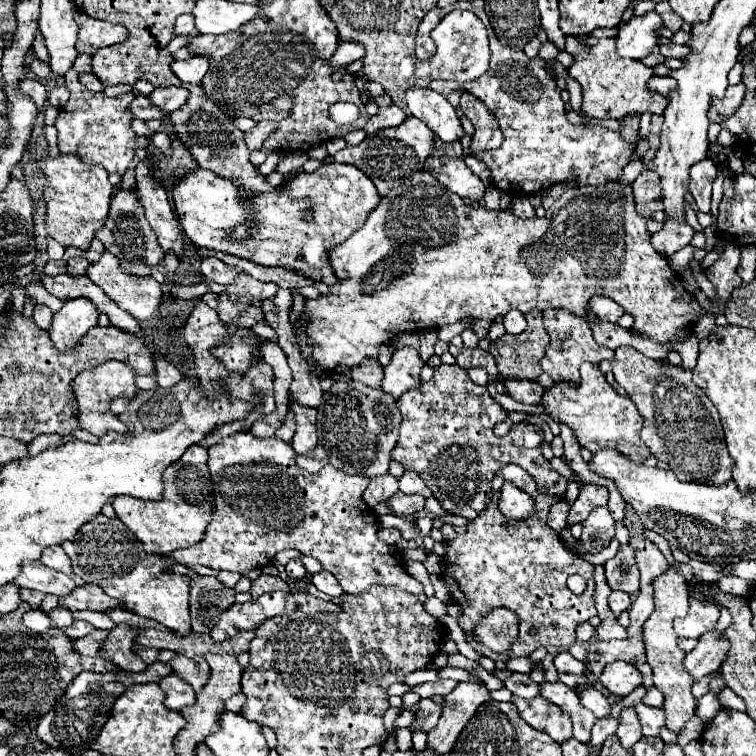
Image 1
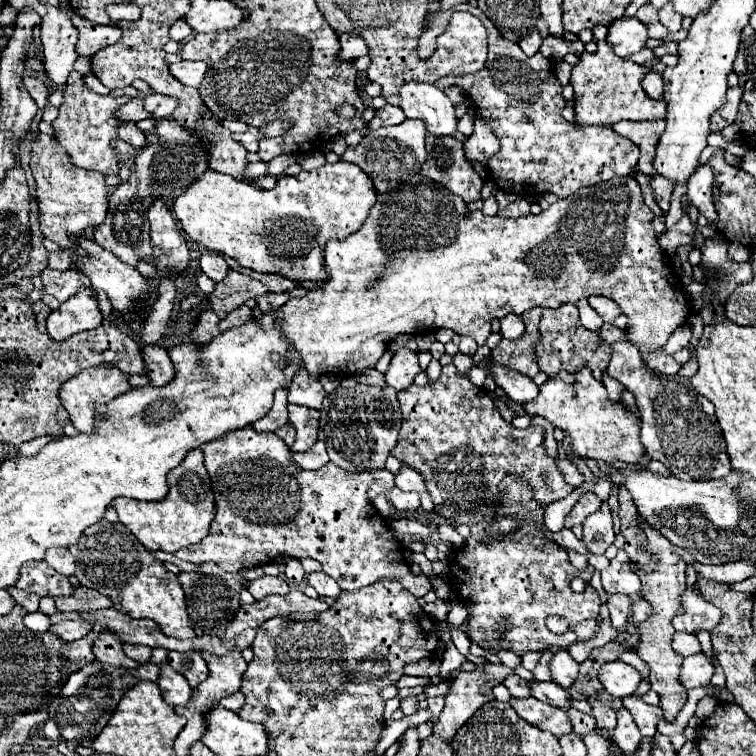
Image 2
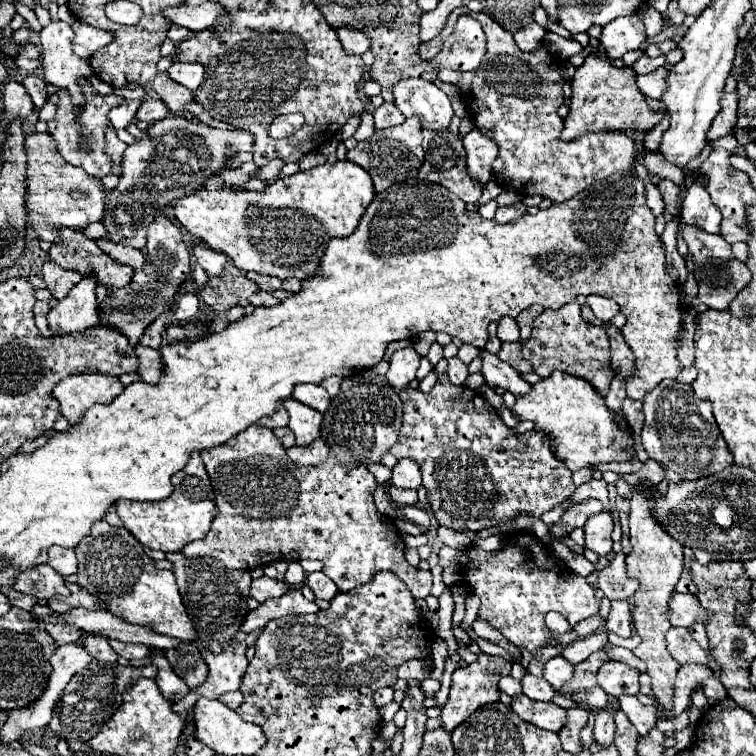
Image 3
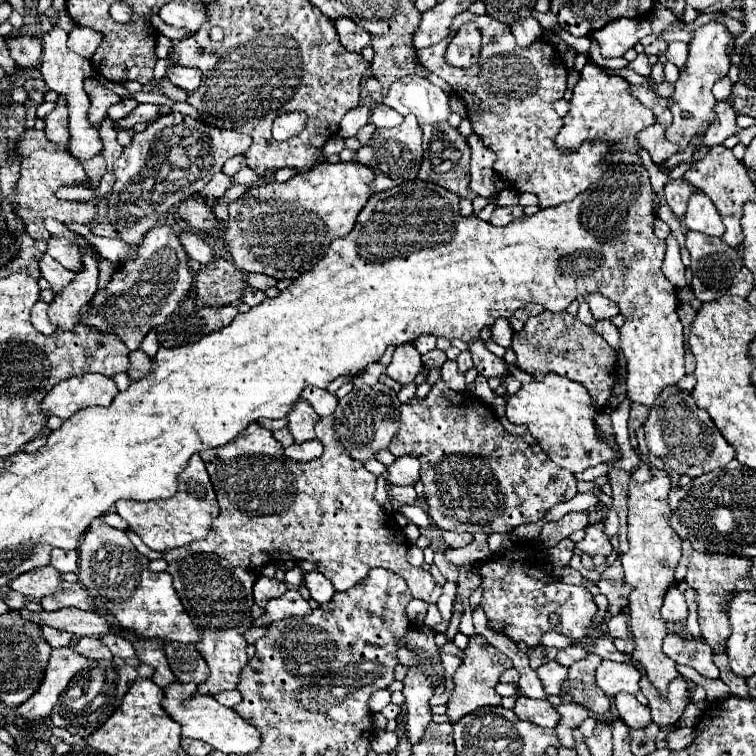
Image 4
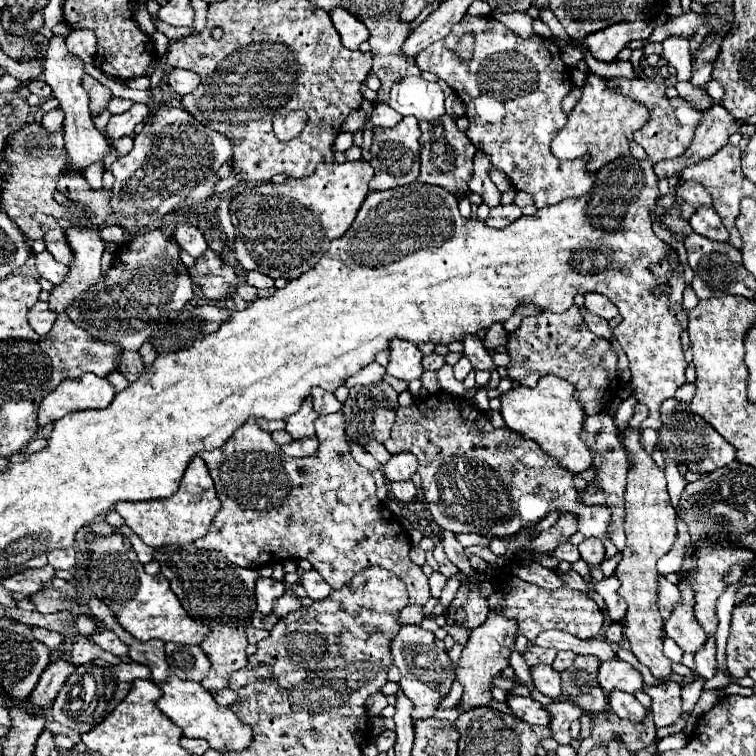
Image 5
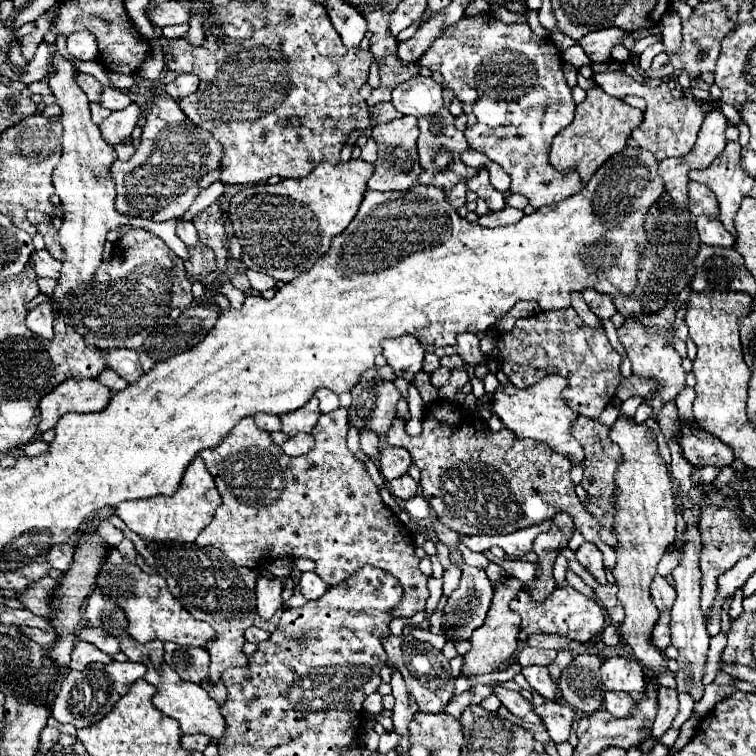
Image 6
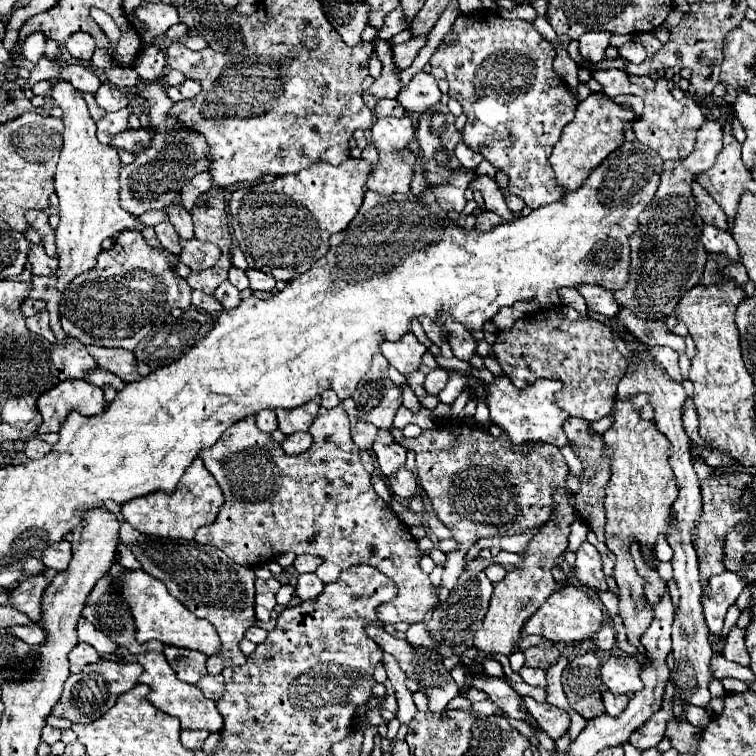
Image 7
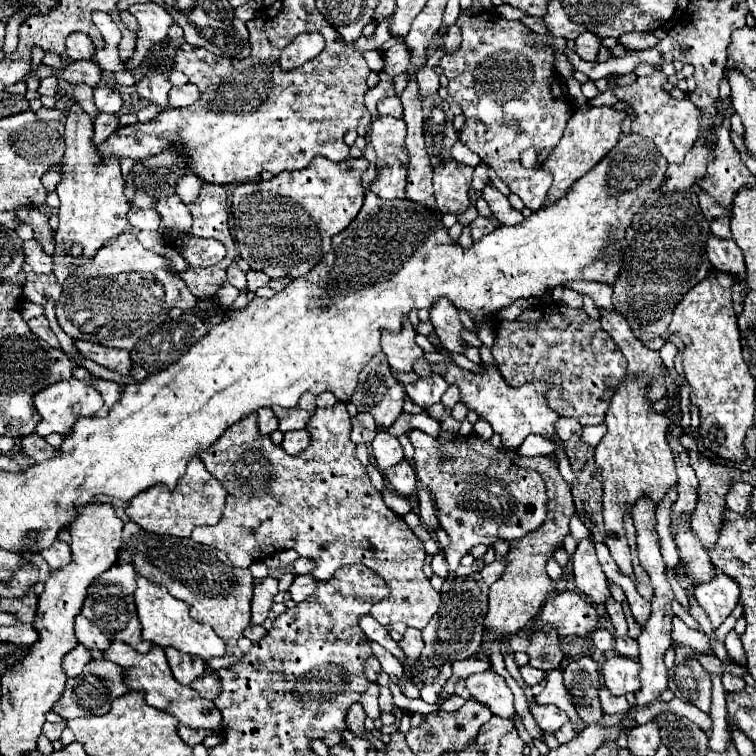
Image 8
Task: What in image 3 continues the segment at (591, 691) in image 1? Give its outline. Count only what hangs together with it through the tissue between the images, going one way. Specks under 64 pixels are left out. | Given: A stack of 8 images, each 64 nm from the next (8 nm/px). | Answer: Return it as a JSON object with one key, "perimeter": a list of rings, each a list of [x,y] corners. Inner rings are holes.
{"perimeter":[[[596,708],[594,710],[594,738],[600,744],[612,744],[614,740],[614,714],[610,708]]]}

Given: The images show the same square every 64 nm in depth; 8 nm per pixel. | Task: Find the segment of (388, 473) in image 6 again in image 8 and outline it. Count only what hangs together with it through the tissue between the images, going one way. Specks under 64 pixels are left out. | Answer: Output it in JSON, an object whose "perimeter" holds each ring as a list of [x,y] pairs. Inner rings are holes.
{"perimeter":[[[388,432],[376,434],[376,438],[372,442],[372,454],[376,458],[376,464],[382,468],[382,472],[392,468],[400,460],[404,460],[404,450],[402,450],[398,438]]]}

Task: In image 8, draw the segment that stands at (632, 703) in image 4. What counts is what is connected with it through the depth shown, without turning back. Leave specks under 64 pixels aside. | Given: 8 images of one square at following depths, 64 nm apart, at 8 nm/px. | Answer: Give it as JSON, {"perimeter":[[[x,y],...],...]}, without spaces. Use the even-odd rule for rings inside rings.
{"perimeter":[[[600,688],[598,692],[600,702],[602,702],[602,710],[604,714],[624,714],[628,710],[628,700],[626,696],[614,696],[612,692],[608,692],[608,688]]]}

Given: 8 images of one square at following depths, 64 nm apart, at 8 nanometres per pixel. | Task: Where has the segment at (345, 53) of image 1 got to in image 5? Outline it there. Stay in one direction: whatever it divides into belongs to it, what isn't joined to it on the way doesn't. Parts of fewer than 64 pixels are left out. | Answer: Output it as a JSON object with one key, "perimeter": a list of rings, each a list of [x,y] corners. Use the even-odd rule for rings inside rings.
{"perimeter":[[[334,8],[330,18],[332,18],[338,34],[342,36],[342,44],[348,50],[358,50],[360,44],[368,40],[368,28],[364,24],[360,24],[358,20],[354,20],[350,12],[344,12],[342,8]]]}

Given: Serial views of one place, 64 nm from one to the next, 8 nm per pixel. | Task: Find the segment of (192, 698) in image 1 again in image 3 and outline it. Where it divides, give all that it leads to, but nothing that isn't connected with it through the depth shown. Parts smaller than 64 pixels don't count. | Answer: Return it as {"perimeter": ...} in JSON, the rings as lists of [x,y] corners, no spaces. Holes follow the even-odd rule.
{"perimeter":[[[160,652],[154,654],[154,666],[158,668],[156,684],[158,684],[158,688],[160,688],[164,698],[168,698],[172,702],[178,702],[178,700],[182,700],[190,692],[186,682],[170,668],[168,660],[164,658],[164,654],[160,654]]]}

